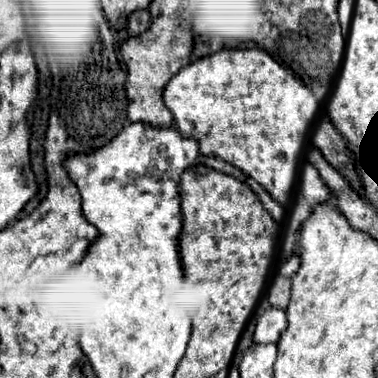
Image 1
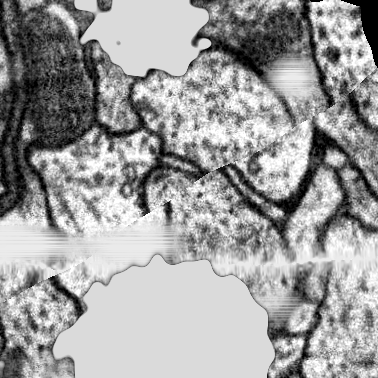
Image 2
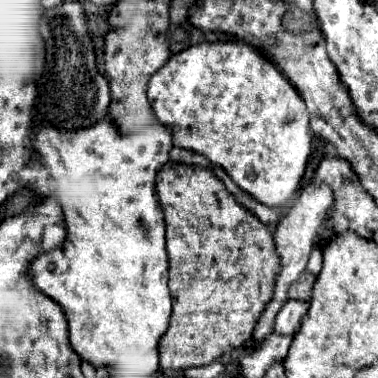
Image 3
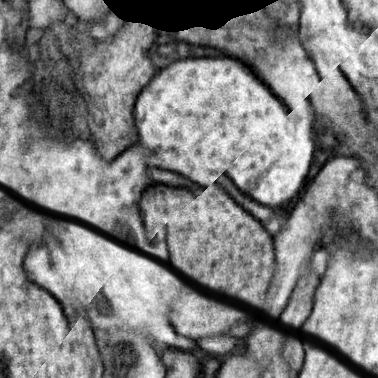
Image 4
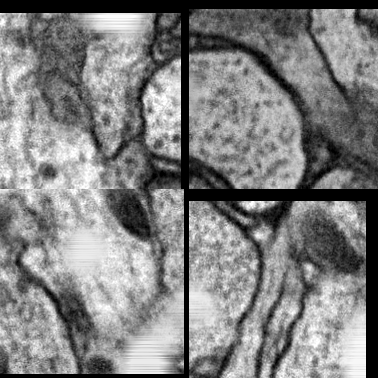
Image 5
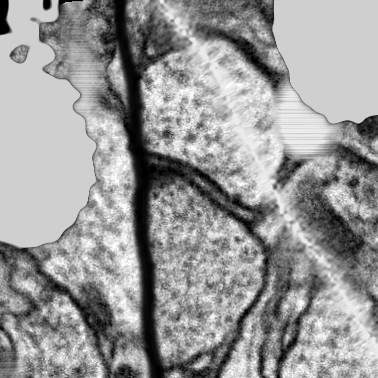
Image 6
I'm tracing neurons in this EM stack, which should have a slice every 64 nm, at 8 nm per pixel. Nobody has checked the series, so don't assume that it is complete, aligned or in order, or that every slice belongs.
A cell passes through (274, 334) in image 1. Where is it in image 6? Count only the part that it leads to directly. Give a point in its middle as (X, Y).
(296, 297)

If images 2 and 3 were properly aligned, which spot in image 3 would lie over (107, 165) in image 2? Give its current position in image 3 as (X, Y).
(123, 159)

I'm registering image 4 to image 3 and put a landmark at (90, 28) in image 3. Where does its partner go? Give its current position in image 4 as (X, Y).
(77, 47)

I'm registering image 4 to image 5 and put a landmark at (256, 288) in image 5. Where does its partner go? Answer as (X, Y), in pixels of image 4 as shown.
(268, 284)

